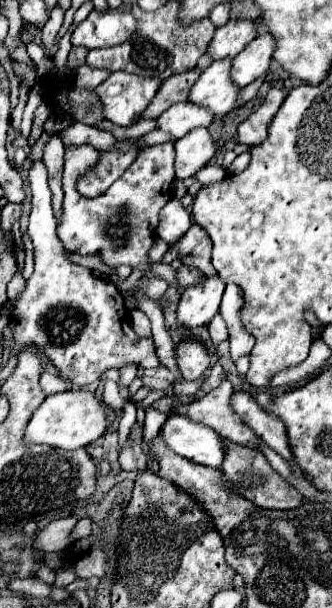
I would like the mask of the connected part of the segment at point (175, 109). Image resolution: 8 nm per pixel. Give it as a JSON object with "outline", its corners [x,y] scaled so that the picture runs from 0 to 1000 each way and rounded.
{"outline":[[[539,168],[497,181],[479,194],[479,214],[521,220],[527,227],[551,227],[569,214],[593,207],[630,207],[648,197],[636,181],[617,174],[587,174],[587,168]]]}

